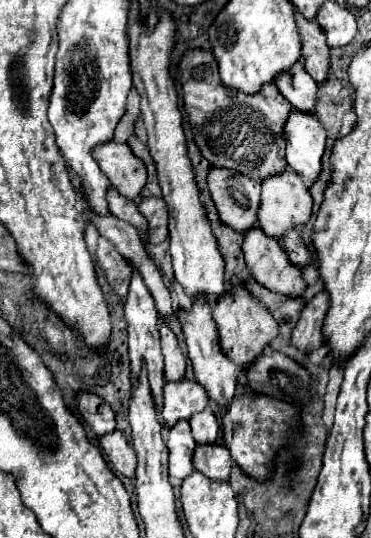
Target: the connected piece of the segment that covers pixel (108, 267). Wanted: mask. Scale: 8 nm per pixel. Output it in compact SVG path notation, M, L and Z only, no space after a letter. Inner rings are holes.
M99 238L93 256L99 262L99 266L101 266L103 274L105 274L105 278L107 278L107 284L111 286L111 290L119 298L125 298L127 296L129 278L131 278L131 268L127 266L127 260L105 238Z

